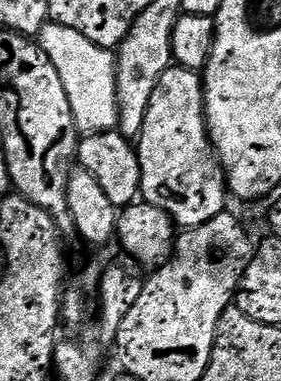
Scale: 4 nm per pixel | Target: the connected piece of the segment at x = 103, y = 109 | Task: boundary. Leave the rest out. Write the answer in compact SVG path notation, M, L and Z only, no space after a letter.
M52 21L45 23L39 42L43 53L51 57L51 65L67 89L67 101L71 101L71 113L82 136L102 135L118 126L117 116L117 56L112 50L95 45L75 29Z

